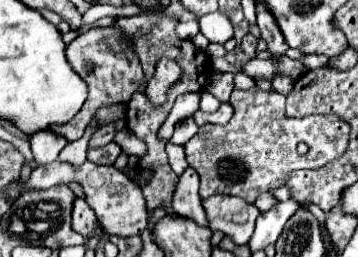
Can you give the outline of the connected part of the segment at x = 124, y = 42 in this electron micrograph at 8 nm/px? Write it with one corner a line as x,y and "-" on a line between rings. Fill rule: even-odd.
115,27
87,29
85,33
81,33
77,39
73,39
67,45
65,55
67,55
69,65
75,69
75,73
87,83
89,97
83,103
83,109
71,121
67,121
67,125
55,125
55,129
51,131
65,137
67,141
75,141
83,135
85,127
89,125
89,121
95,117
95,113
101,107
127,103
131,99
133,91
137,91
143,79
143,71
141,71
139,59
135,57
135,51
131,49
131,37
123,37
123,33
119,33

